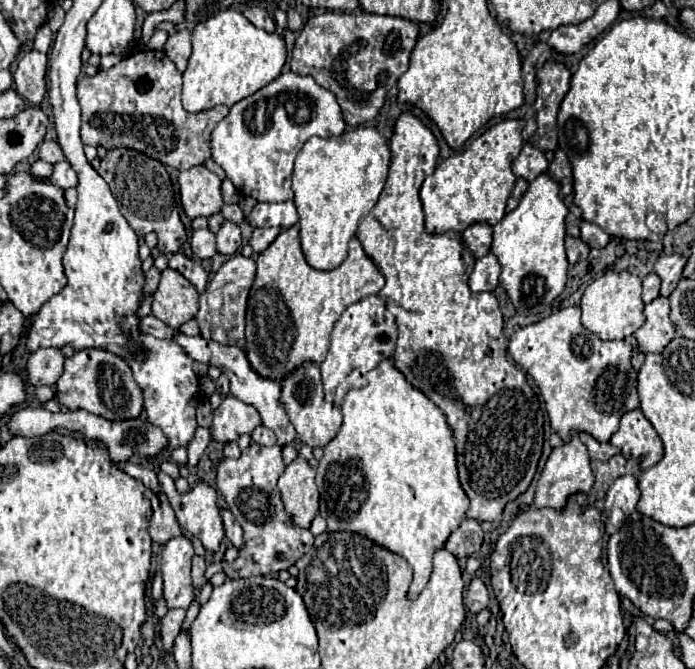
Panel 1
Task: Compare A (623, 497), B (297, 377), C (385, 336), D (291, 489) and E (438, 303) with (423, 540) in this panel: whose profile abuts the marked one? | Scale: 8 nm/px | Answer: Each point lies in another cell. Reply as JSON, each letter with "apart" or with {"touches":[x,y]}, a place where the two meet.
{"A":"apart","B":{"touches":[338,429]},"C":{"touches":[366,378]},"D":{"touches":[317,489]},"E":{"touches":[447,423]}}

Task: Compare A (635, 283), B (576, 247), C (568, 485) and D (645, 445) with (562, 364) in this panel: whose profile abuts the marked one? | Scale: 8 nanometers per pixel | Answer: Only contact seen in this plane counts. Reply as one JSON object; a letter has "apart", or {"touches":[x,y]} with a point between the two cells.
{"A":{"touches":[592,331]},"B":"apart","C":{"touches":[570,435]},"D":{"touches":[620,419]}}

